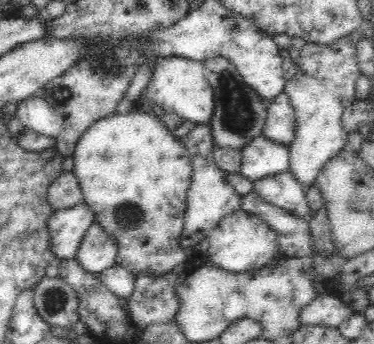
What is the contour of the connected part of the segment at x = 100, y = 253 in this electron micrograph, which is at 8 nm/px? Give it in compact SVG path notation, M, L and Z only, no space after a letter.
M95 221L81 241L76 259L87 272L101 273L116 265L118 246L114 236Z

